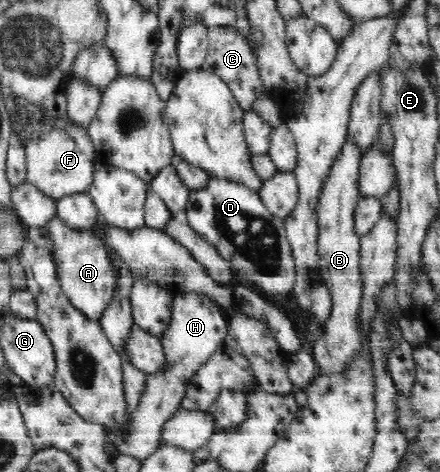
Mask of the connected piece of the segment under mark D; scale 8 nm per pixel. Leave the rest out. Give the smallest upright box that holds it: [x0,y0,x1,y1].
[186,176,295,297]

